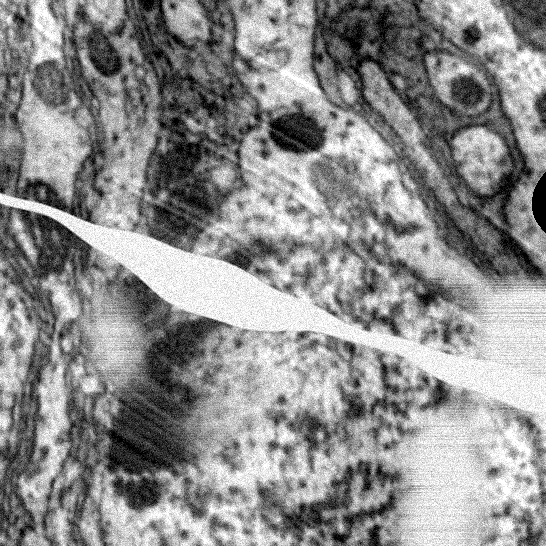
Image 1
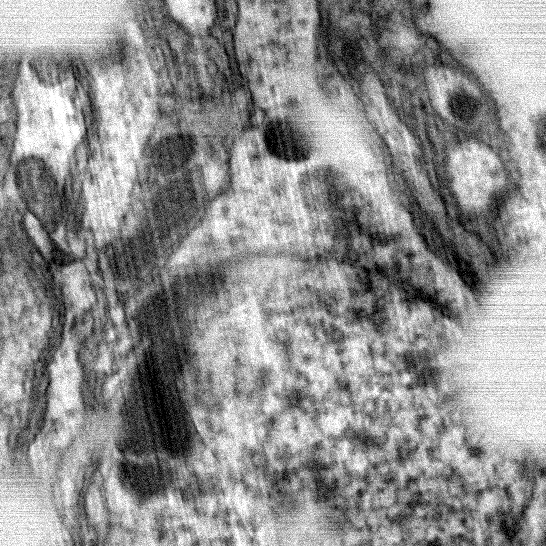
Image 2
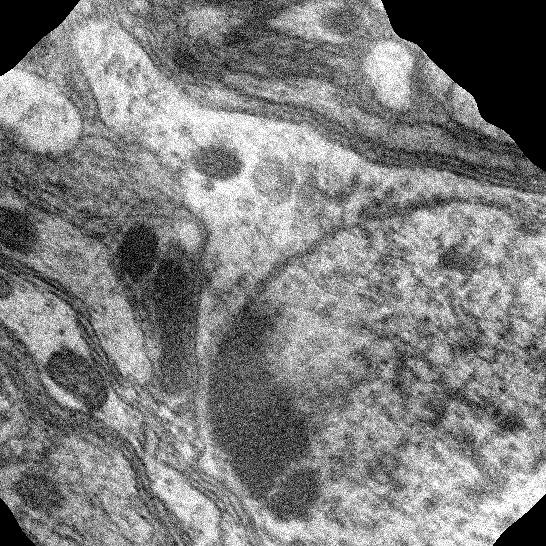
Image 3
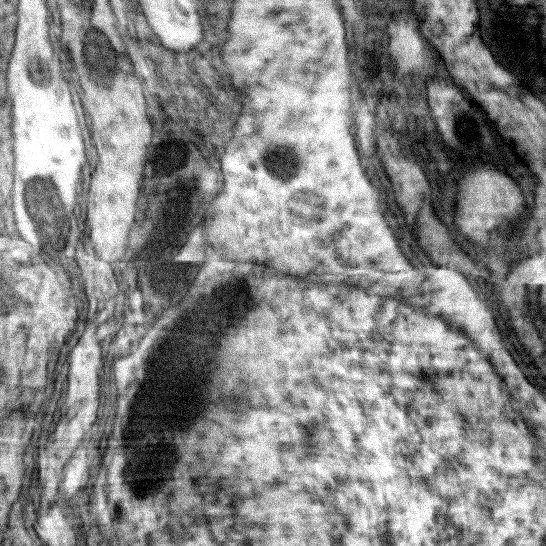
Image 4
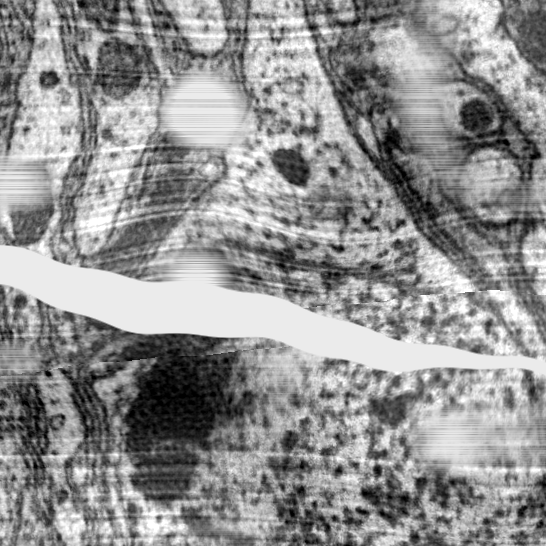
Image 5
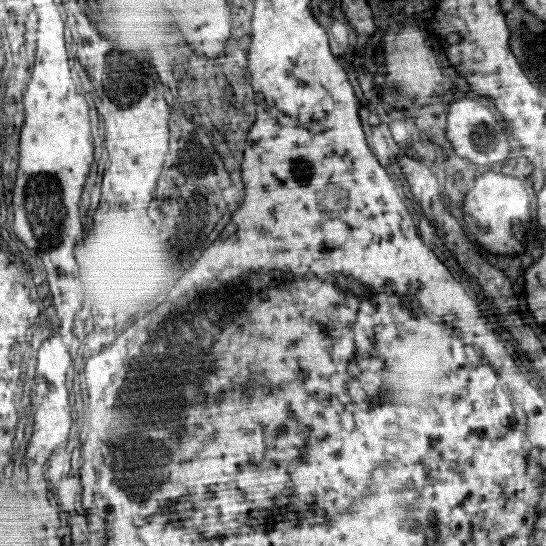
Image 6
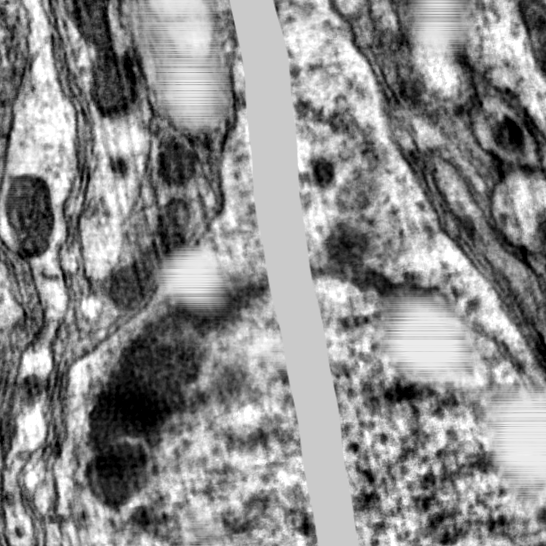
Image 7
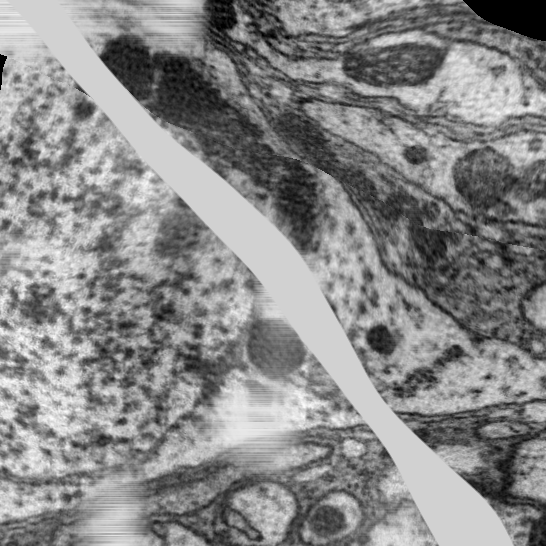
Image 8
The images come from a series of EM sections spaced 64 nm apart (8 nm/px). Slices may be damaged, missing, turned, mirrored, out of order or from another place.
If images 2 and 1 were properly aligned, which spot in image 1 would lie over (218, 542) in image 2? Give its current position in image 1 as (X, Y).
(218, 545)

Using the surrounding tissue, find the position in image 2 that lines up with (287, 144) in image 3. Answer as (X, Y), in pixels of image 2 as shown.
(356, 169)

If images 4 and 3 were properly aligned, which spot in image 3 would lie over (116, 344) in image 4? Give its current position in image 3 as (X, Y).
(183, 455)

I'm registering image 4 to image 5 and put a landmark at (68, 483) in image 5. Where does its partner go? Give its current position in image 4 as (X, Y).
(60, 492)

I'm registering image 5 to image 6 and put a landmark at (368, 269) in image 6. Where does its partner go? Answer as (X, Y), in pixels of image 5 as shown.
(363, 264)

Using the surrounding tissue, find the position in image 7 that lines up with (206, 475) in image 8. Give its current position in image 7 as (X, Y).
(503, 279)

